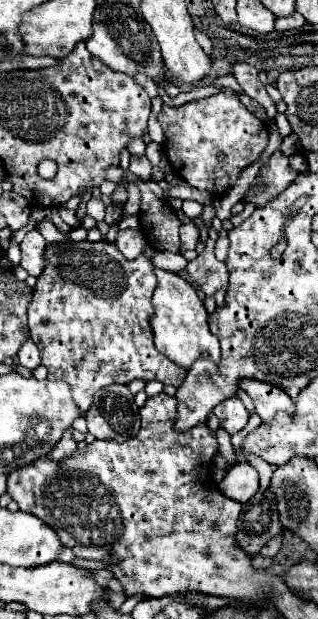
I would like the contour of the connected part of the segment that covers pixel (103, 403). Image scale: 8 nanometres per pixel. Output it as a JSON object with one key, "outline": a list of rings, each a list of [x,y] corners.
{"outline":[[[108,385],[96,391],[92,407],[86,413],[88,433],[106,441],[128,441],[140,429],[138,407],[126,385]]]}

